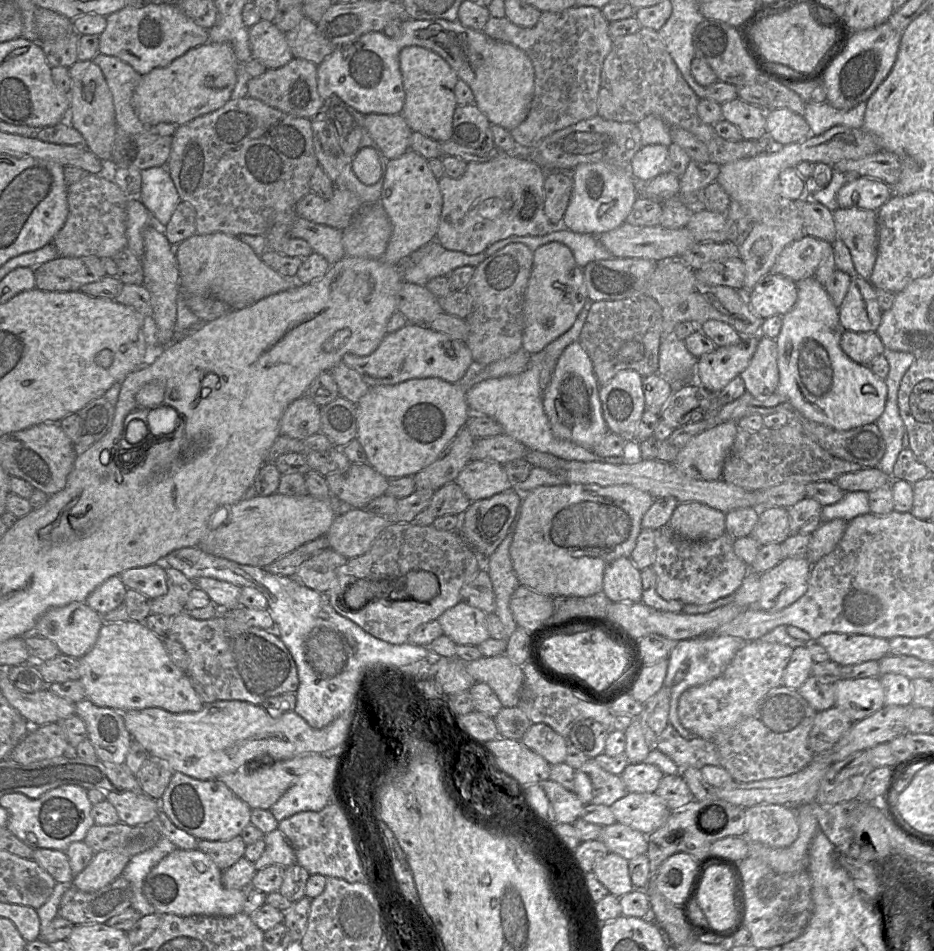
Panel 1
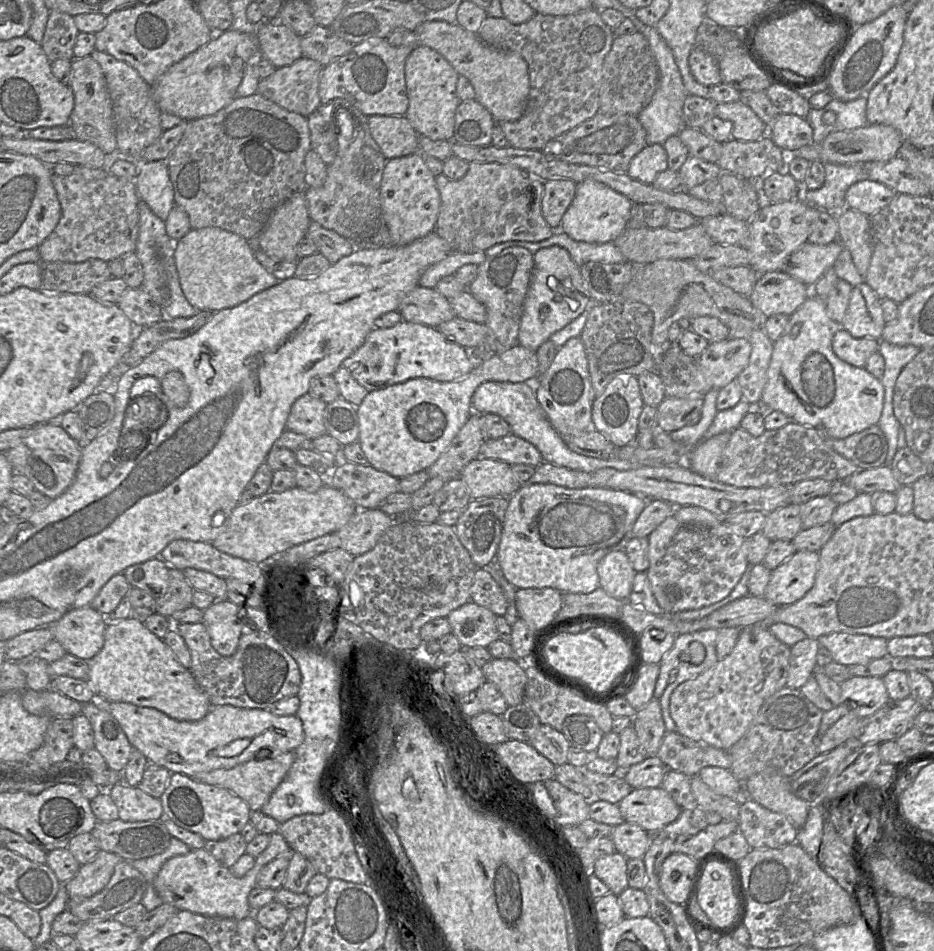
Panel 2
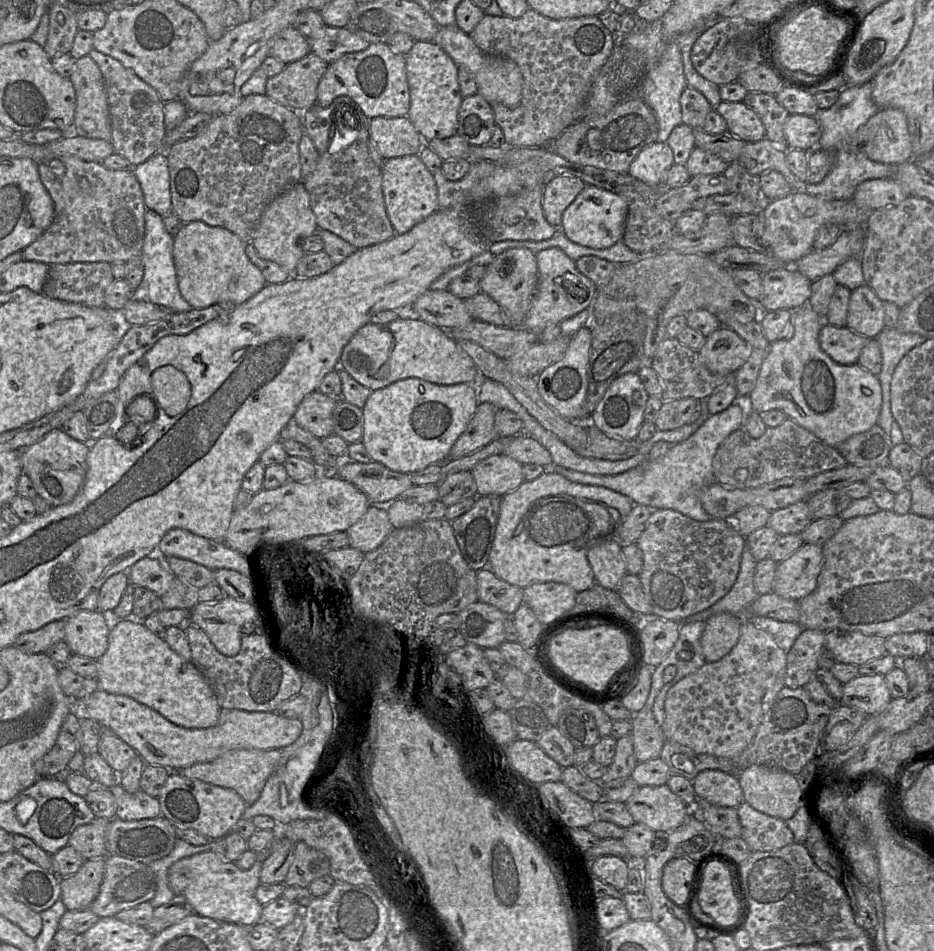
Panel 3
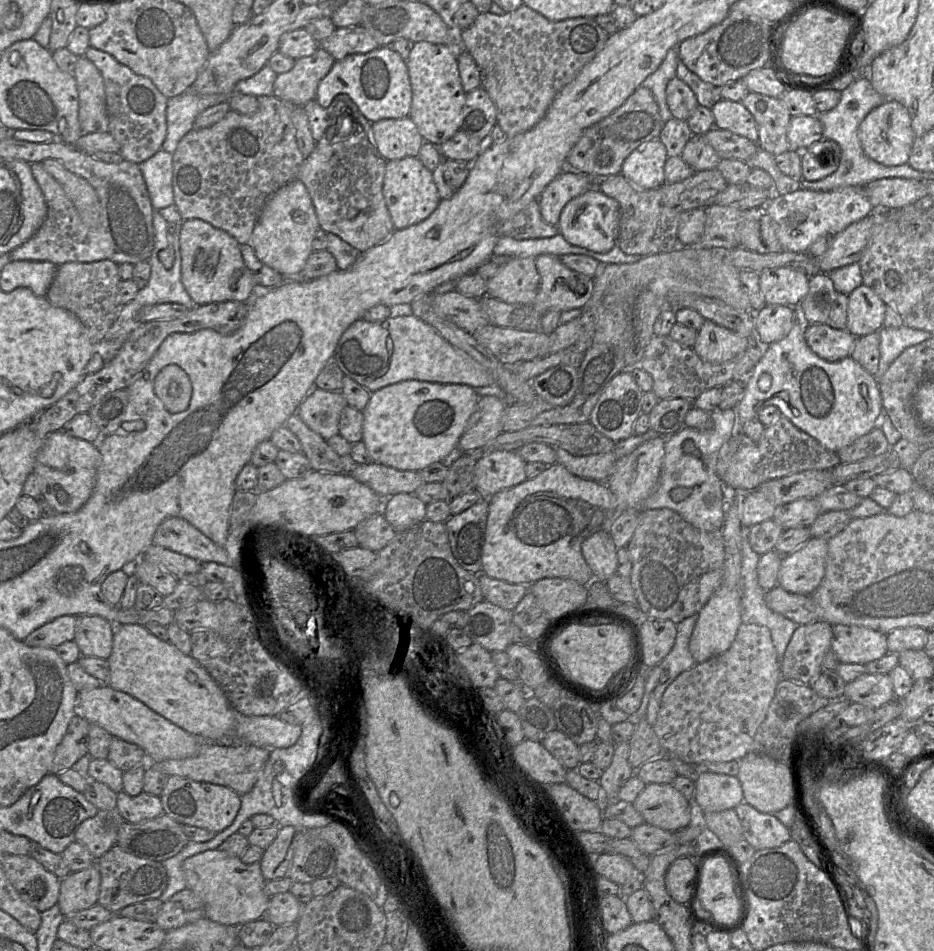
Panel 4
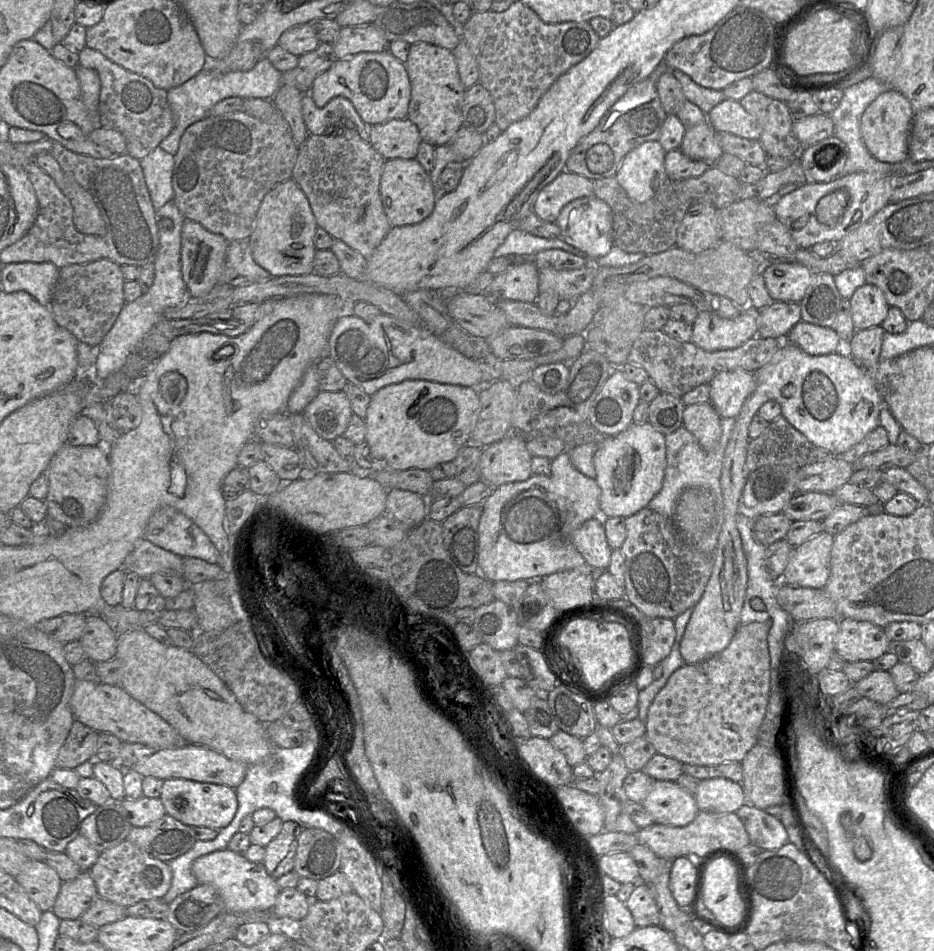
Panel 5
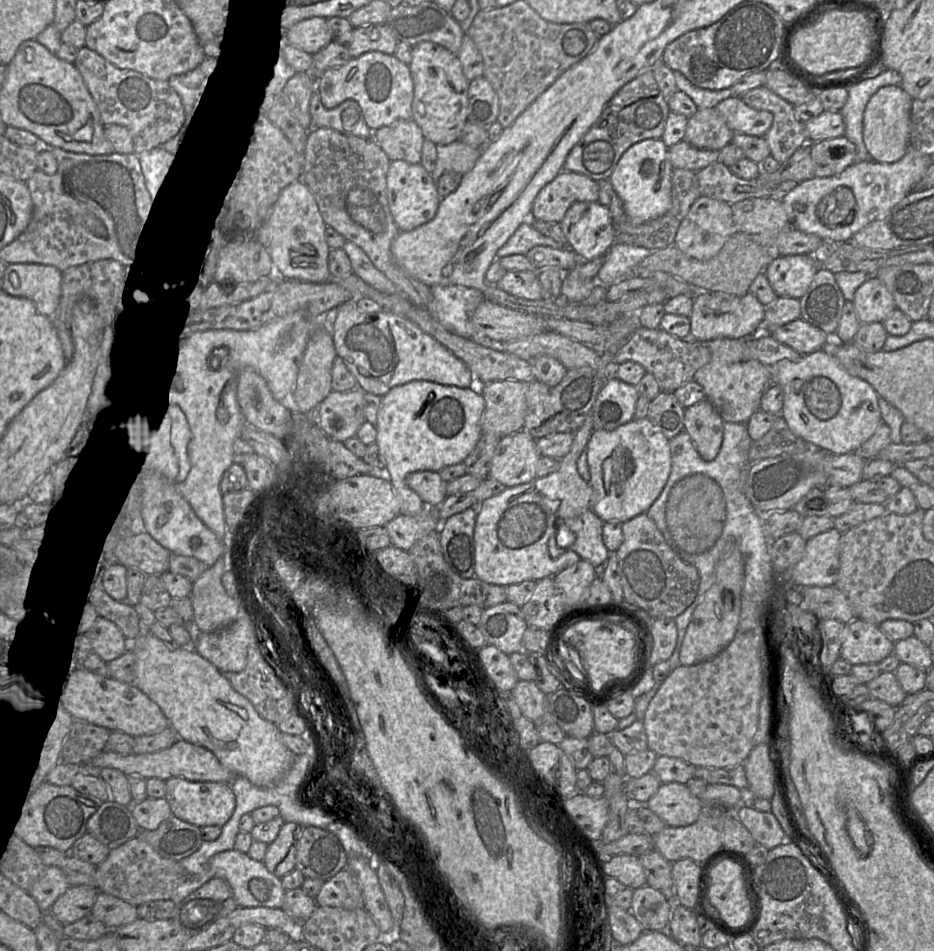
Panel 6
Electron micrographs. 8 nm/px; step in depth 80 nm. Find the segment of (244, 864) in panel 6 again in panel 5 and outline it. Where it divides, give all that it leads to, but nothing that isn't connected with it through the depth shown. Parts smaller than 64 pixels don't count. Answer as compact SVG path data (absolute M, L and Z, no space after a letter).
M227 848L197 858L192 873L199 885L210 885L218 892L225 912L271 911L280 889L276 879L268 874L263 862L249 861L244 854Z

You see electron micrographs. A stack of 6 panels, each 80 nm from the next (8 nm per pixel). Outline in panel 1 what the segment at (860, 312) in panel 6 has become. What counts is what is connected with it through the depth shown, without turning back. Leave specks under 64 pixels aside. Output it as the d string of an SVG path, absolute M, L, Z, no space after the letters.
M859 276L852 278L846 297L839 307L840 324L844 331L876 332L882 313L872 284Z

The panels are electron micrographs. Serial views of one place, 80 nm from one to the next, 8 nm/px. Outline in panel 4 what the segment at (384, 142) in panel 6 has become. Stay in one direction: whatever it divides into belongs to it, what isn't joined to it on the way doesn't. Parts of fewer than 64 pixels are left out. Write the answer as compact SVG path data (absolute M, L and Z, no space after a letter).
M409 117L374 122L371 134L375 151L386 161L418 157L425 142Z

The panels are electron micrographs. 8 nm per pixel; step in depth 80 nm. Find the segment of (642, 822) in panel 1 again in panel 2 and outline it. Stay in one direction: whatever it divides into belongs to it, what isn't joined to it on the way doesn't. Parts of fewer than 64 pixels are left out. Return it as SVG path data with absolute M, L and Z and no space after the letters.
M662 787L633 789L618 804L625 822L656 833L681 814L681 807Z

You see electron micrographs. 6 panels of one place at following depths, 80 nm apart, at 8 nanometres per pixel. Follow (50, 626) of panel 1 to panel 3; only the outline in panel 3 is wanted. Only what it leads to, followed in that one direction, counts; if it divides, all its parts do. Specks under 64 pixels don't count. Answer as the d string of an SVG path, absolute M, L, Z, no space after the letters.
M82 610L65 620L65 639L72 654L98 660L108 648L111 619L99 610Z

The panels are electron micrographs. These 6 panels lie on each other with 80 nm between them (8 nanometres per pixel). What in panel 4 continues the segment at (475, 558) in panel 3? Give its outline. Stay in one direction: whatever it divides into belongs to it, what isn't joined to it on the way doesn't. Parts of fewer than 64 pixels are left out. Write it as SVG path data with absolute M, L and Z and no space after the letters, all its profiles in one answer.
M488 499L472 505L445 521L452 554L457 563L474 574L482 573L482 549L488 517Z

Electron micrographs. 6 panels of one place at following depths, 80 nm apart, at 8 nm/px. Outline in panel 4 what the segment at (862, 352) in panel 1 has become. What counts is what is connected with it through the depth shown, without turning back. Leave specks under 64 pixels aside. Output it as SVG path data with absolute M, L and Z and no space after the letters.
M808 324L804 337L814 353L830 362L851 356L856 341L847 330L835 329L829 324Z

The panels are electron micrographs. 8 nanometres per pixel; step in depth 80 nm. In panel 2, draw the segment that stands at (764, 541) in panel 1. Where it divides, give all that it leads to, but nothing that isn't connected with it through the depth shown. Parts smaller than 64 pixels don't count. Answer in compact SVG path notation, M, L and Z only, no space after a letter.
M789 504L768 513L761 532L772 542L775 540L792 541L802 529L800 505Z

